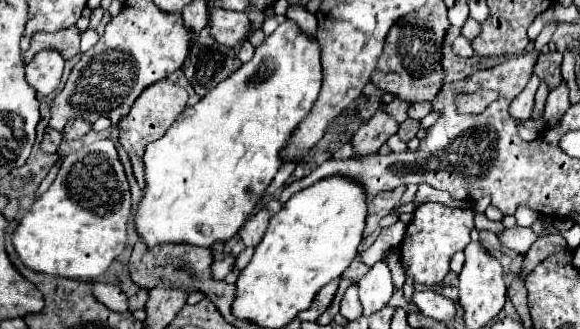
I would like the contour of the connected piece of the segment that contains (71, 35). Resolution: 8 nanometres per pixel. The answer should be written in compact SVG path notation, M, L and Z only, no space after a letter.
M77 25L65 27L65 29L57 31L57 33L37 33L37 35L33 35L33 39L31 39L29 51L23 53L23 59L27 61L27 59L31 59L37 51L47 49L47 47L59 49L65 59L71 59L73 55L79 53L79 39L81 39L81 35L79 35Z

